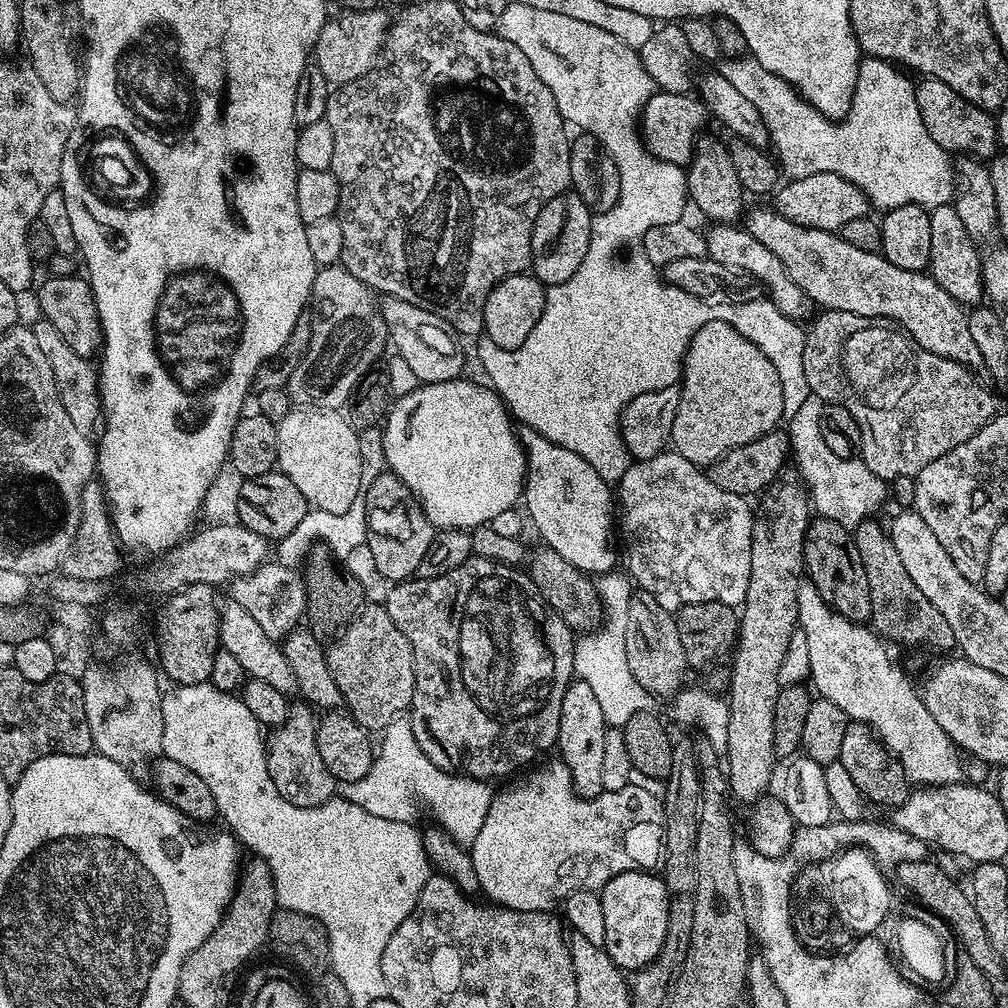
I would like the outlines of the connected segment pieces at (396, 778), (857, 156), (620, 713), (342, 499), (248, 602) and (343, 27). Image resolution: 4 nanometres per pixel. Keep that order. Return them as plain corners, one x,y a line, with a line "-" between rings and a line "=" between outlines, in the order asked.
404,716
394,718
383,728
381,740
378,740
378,747
375,749
370,774
366,778
358,778
358,782
339,782
338,796
339,799
346,802
354,802
354,806
362,806
370,814
378,814
378,818
390,818
391,820
413,819
412,815
416,812
416,803
421,800
428,807
428,812
433,816
435,823
443,831
450,834
459,844
470,846
474,838
478,838
478,830
482,830
482,822
486,822
486,810
490,810
490,802
494,795
489,781
474,780
470,776
463,774
453,774
444,772
426,754
422,752
422,746
418,746
418,738
414,738
414,730
410,722
=
861,59
848,113
843,120
832,123
832,136
826,138
826,142
836,142
832,146
832,168
828,172
857,184
873,209
918,204
931,210
952,204
957,189
953,161
949,153
926,134
918,110
916,84
903,74
897,65
887,60
=
613,570
603,573
595,581
606,619
599,630
581,635
576,640
574,650
574,673
594,690
598,703
602,705
605,725
608,726
622,726
639,712
655,711
658,704
657,697
638,686
634,674
630,674
630,665
626,663
626,610
630,606
634,584
621,572
=
296,406
276,424
276,430
279,471
302,490
312,508
346,514
357,497
362,457
358,434
346,422
343,411
=
265,562
250,574
240,576
230,585
230,598
238,602
262,626
263,633
280,642
305,619
308,603
304,589
304,577
294,569
287,569
277,562
=
374,7
366,11
345,11
339,13
340,16
333,15
324,23
314,49
314,63
322,74
326,74
329,85
339,86
360,80
372,69
390,27
390,16
381,10

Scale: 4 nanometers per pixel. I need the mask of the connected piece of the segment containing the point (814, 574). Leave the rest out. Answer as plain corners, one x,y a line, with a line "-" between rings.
816,518
809,523
804,539
804,571
807,579
822,594
822,602
842,618
862,624
872,619
870,582
866,582
866,566
858,555
856,537
838,522

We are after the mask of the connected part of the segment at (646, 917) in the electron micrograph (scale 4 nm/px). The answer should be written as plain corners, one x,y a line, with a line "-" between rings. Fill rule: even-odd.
648,870
623,872
603,881
599,889
606,925
606,938
602,947
608,951
613,962
628,974
635,974
654,962
666,938
667,888
659,875
652,874

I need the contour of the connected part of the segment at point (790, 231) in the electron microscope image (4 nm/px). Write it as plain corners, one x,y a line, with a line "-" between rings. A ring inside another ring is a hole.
775,207
756,208
743,217
743,227
748,229
766,250
774,250
778,262
786,266
786,274
811,298
813,305
824,310
842,310
855,316
869,316
877,322
891,322
899,326
920,348
930,354
938,354
942,358
950,358
970,369
983,369
982,354
978,354
978,346
970,334
970,326
965,309
927,271
915,272
902,270
902,266
894,266
880,252
858,250
858,246
850,246
835,232
814,230
810,226
798,226
798,222
790,222
790,218
781,216

